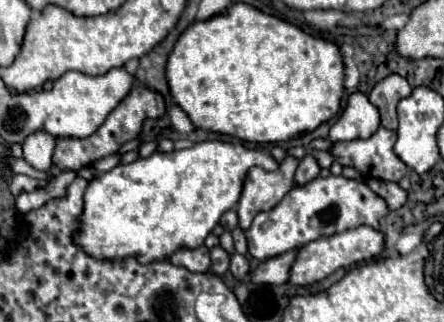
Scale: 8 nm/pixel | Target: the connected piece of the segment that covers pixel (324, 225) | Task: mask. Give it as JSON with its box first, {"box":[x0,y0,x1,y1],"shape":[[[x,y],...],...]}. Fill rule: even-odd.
{"box":[245,175,387,261],"shape":[[[343,175],[317,177],[311,183],[295,185],[271,211],[261,211],[255,215],[251,227],[245,231],[249,255],[259,261],[265,261],[291,249],[297,249],[309,241],[361,225],[379,229],[379,221],[387,213],[387,201],[375,195],[365,179],[347,179]]]}

